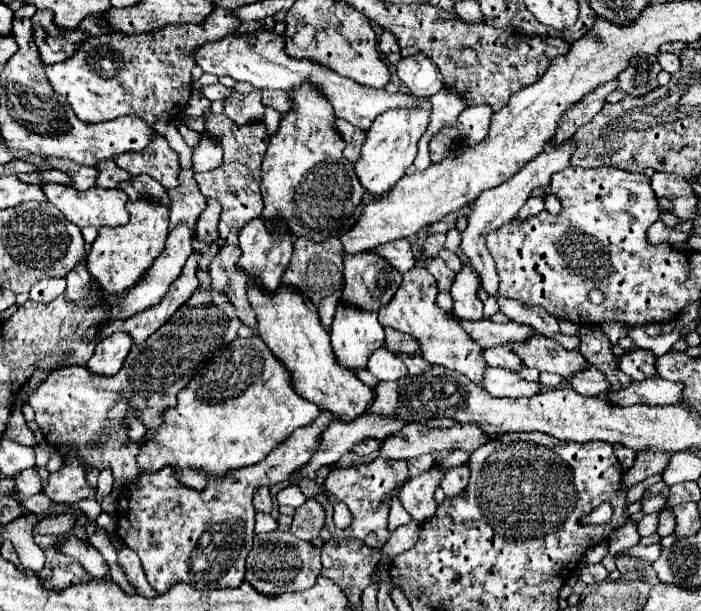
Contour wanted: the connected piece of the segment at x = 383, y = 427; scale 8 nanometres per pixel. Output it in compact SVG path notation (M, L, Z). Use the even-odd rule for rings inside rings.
M357 416L351 422L335 420L327 426L327 430L321 436L321 446L317 454L309 460L309 466L303 466L299 470L301 478L317 478L317 470L321 466L335 464L345 452L349 452L357 442L365 438L379 438L385 440L387 436L401 430L405 422L393 420L393 418L377 418L377 416Z

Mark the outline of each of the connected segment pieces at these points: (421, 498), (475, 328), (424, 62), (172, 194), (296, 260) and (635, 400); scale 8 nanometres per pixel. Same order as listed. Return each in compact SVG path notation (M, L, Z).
M433 466L429 472L405 482L405 486L399 492L399 500L405 506L405 510L413 516L413 520L425 522L427 518L431 518L435 514L437 506L435 506L433 494L439 488L445 472L447 470Z
M457 320L461 328L481 346L497 346L497 344L509 344L509 342L523 342L529 338L531 328L517 324L517 322L507 322L507 324L493 324L489 320Z
M423 54L401 58L397 64L397 76L407 84L413 96L433 96L443 88L441 72Z
M191 170L179 172L179 188L169 190L169 212L171 212L171 228L177 222L185 222L195 228L195 222L205 210L205 196L197 190L197 182Z
M297 238L293 244L291 262L283 274L283 284L297 286L299 292L309 296L321 314L323 326L329 330L329 322L333 322L333 310L343 294L343 250L339 238L325 238L323 242L311 242L309 238Z
M659 376L645 378L641 382L633 382L629 388L609 396L613 404L633 406L633 404L679 404L683 398L683 384L663 380Z

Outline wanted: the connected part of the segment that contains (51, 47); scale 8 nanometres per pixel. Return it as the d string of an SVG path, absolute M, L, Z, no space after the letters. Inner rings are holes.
M45 10L35 12L31 22L33 40L43 64L55 64L73 54L75 46L71 46L71 30L61 30L59 26L53 26L53 20L49 18L49 14L45 14Z

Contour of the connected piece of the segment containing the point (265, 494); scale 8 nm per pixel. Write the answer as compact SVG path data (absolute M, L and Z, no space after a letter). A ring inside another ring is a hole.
M259 486L255 490L253 506L257 512L271 512L271 496L269 496L269 486Z

